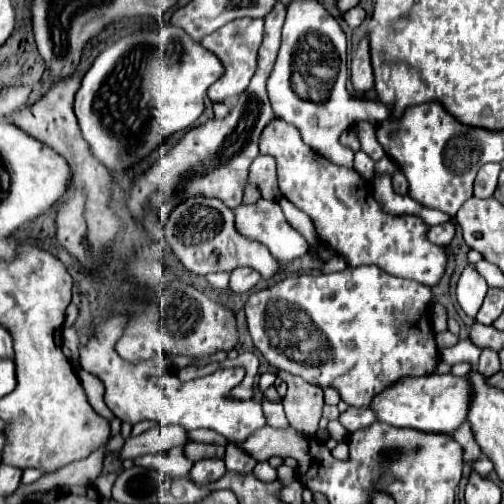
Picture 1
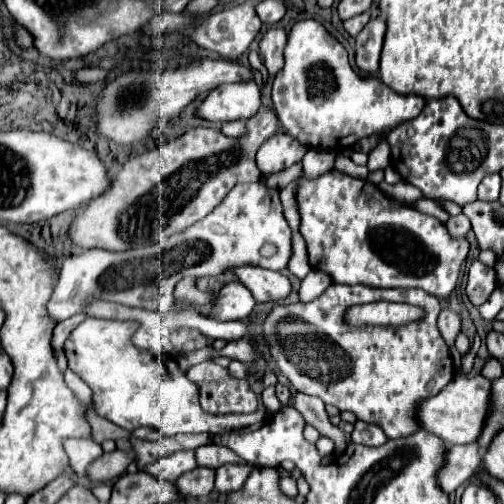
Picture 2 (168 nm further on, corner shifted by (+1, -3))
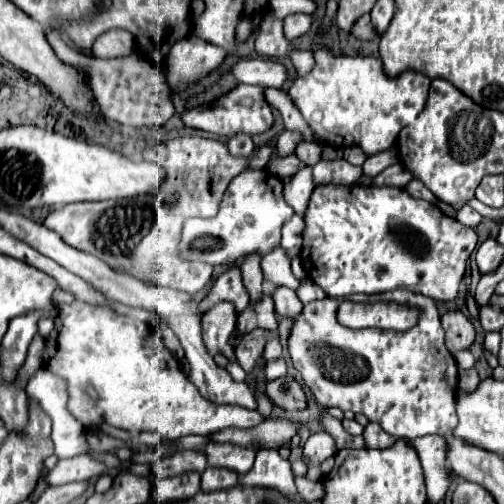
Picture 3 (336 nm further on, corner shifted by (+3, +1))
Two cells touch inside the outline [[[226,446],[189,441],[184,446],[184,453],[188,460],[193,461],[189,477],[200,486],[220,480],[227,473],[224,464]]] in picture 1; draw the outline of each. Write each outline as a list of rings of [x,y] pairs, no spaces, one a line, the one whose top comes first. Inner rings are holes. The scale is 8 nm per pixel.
[[[189,441],[184,446],[186,458],[193,463],[201,459],[224,459],[225,451],[226,446],[212,443]]]
[[[201,459],[191,468],[189,477],[200,486],[209,486],[210,483],[220,480],[227,473],[224,459]]]

